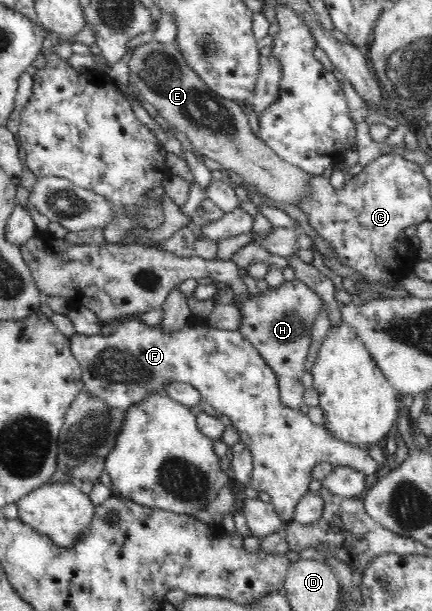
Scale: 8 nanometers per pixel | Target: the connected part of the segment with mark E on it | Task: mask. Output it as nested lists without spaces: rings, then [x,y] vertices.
[[[158,43],[137,46],[129,60],[129,82],[134,83],[146,102],[159,111],[159,114],[168,120],[171,129],[184,132],[190,140],[193,150],[211,158],[215,163],[220,163],[224,169],[231,169],[251,186],[255,186],[260,194],[290,206],[297,206],[303,212],[304,206],[308,207],[313,199],[312,173],[284,160],[273,148],[270,148],[264,140],[254,134],[250,129],[247,115],[247,104],[238,100],[232,100],[220,96],[210,90],[208,85],[194,72],[181,58],[180,49],[174,43]]]

